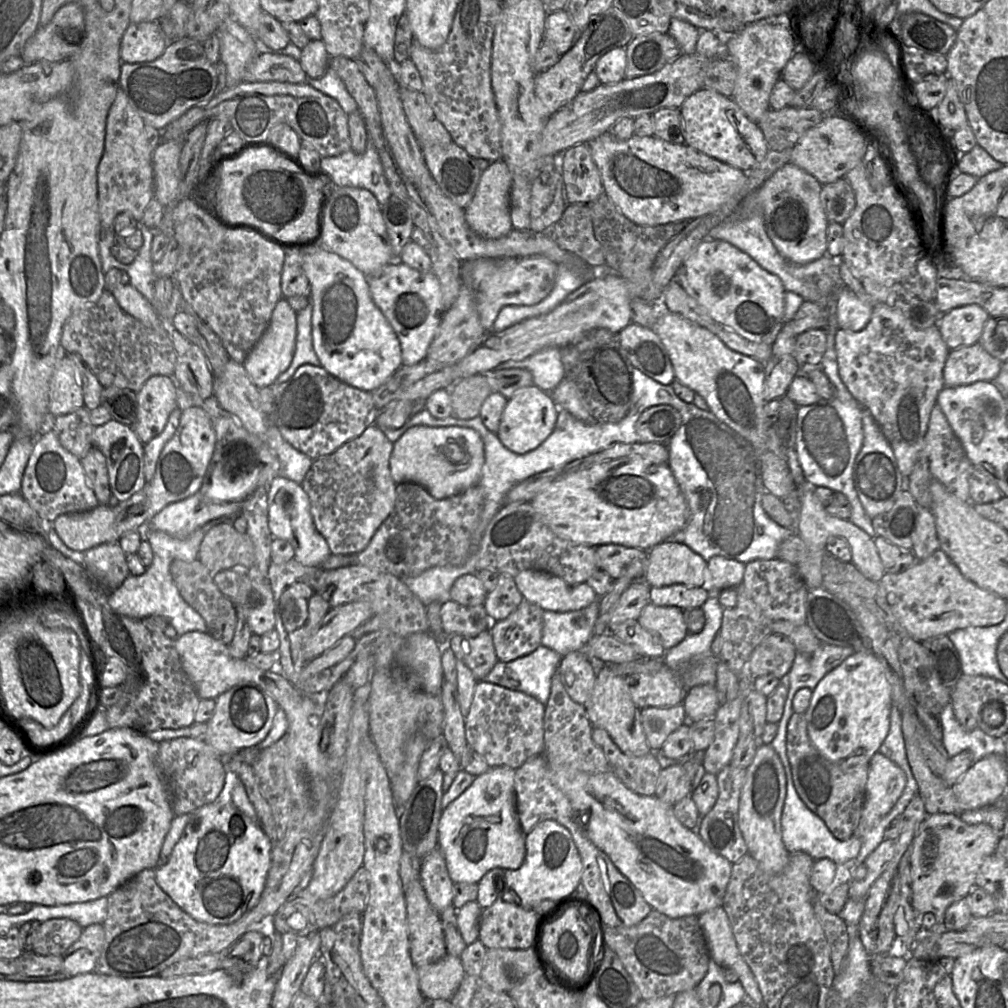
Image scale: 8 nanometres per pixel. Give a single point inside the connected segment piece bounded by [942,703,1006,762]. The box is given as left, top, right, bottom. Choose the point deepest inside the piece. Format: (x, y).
(956, 739)

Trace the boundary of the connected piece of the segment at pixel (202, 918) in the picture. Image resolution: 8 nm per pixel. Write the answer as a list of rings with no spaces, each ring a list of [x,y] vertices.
[[[224,795],[190,813],[190,820],[166,863],[154,869],[160,888],[187,914],[199,922],[226,925],[239,920],[258,903],[265,888],[273,843],[257,820],[239,810]]]

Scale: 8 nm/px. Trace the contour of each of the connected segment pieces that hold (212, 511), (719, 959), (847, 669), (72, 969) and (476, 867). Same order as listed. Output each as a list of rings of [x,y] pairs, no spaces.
[[[183,389],[177,390],[178,406],[184,410],[191,405],[201,406],[209,415],[215,431],[215,447],[200,488],[190,497],[165,506],[147,524],[146,527],[165,532],[176,538],[186,538],[195,530],[215,519],[238,515],[246,499],[259,487],[267,487],[271,480],[279,475],[280,461],[269,445],[250,434],[231,414],[221,408],[214,396],[206,400],[195,399]]]
[[[722,906],[715,907],[698,916],[711,960],[724,969],[732,969],[742,984],[747,999],[762,1006],[763,997],[756,978],[740,954],[728,916]]]
[[[871,651],[854,652],[813,690],[805,713],[808,736],[824,758],[842,768],[870,764],[889,733],[892,707],[891,684],[880,659]]]
[[[102,924],[83,928],[79,939],[62,955],[60,973],[67,978],[93,972],[105,941]]]
[[[491,767],[442,812],[438,848],[442,851],[453,883],[475,883],[494,868],[516,870],[526,856],[526,834],[520,827],[515,802],[515,770]]]

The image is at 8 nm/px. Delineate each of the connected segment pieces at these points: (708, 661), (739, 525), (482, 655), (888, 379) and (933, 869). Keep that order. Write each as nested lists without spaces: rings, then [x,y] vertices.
[[[716,593],[710,594],[701,609],[705,614],[703,630],[699,633],[688,633],[678,645],[666,650],[663,657],[665,664],[682,676],[687,690],[697,685],[716,686],[717,682],[717,666],[720,659],[712,652],[712,643],[720,631],[724,608],[721,606]]]
[[[697,393],[693,403],[686,403],[673,394],[669,395],[665,404],[679,410],[681,425],[667,443],[668,466],[686,500],[689,518],[686,526],[666,541],[683,543],[706,561],[713,556],[734,559],[744,564],[757,559],[775,559],[780,543],[796,532],[795,529],[778,525],[763,510],[761,498],[767,491],[763,486],[760,460],[754,448],[708,411],[706,401]]]
[[[485,630],[474,637],[451,635],[448,646],[455,657],[472,671],[477,681],[483,681],[499,661],[490,630]]]
[[[876,304],[867,326],[859,331],[839,329],[835,336],[838,374],[850,394],[870,413],[890,444],[898,468],[904,478],[912,473],[914,464],[924,446],[924,436],[932,407],[944,385],[943,369],[950,349],[942,339],[939,328],[916,329],[897,309]]]
[[[938,813],[927,816],[920,826],[910,855],[913,889],[911,905],[920,915],[933,913],[936,924],[930,929],[921,927],[915,944],[910,948],[909,957],[938,961],[937,940],[948,931],[944,925],[947,908],[971,893],[981,865],[996,852],[1001,836],[989,824],[968,824],[960,815]]]

